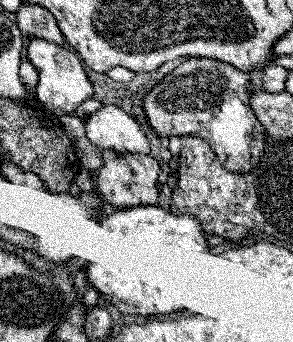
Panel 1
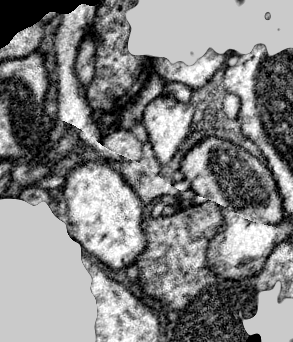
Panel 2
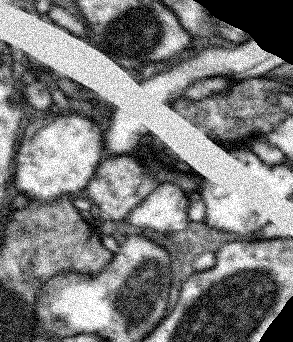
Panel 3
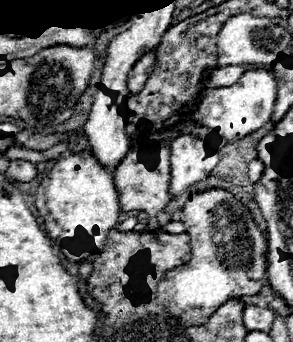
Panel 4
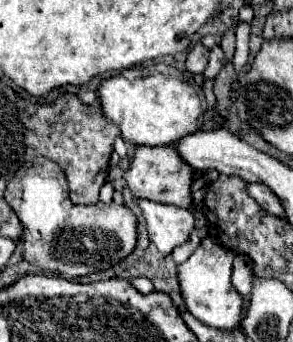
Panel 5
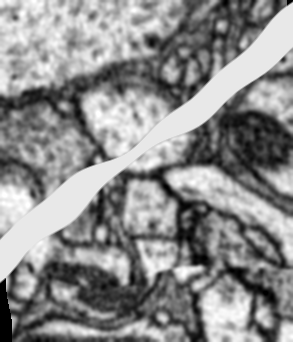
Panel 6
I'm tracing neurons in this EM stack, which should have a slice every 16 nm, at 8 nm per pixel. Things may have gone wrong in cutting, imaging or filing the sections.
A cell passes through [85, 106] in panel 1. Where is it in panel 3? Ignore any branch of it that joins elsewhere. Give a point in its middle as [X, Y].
[197, 210]

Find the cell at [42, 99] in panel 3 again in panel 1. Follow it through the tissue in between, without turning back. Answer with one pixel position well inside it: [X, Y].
[98, 323]

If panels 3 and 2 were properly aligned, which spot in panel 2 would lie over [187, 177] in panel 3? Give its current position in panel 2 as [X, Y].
[146, 88]

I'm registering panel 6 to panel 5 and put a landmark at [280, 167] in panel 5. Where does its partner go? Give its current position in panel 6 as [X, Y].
[277, 213]

